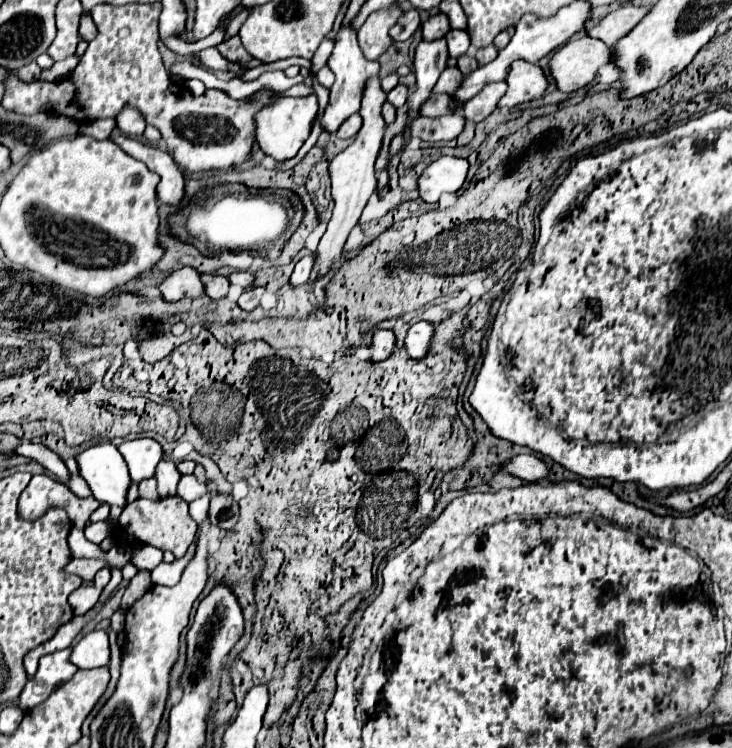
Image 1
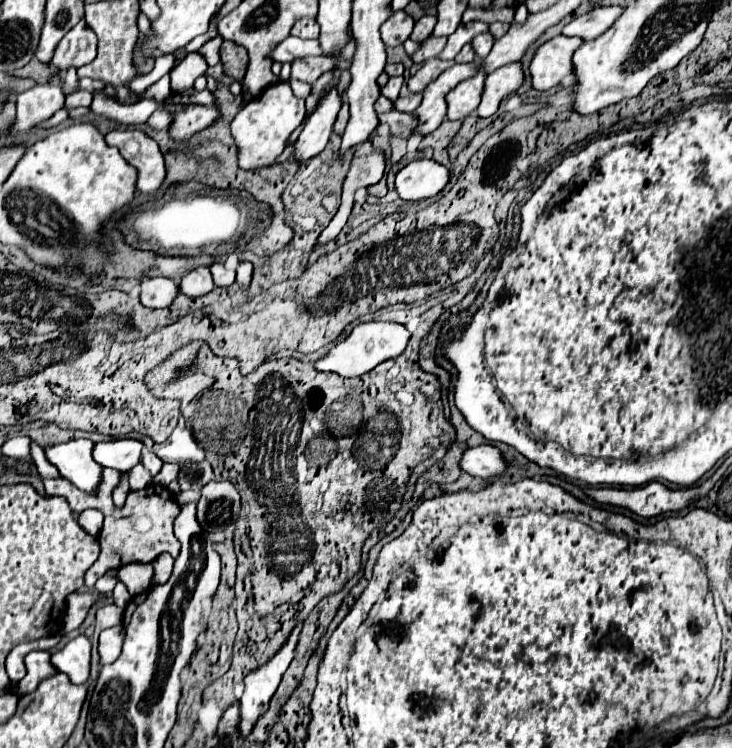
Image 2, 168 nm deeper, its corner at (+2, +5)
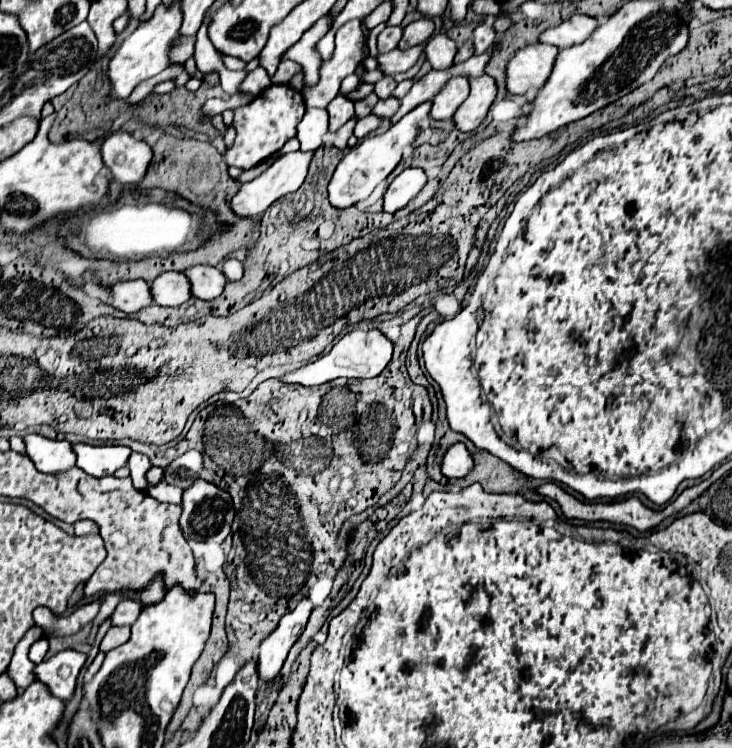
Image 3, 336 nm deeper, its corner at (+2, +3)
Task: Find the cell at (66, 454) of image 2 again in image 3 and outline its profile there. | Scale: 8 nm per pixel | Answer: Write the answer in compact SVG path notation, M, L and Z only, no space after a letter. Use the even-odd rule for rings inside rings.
M40 434L24 436L26 456L40 472L58 474L74 466L74 452L68 440L50 440Z

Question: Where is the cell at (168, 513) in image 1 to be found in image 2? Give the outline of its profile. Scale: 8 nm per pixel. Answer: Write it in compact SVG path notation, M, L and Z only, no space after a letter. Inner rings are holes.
M104 470L104 484L100 486L96 496L90 496L82 490L78 490L72 482L66 482L64 478L44 478L45 494L60 494L68 500L72 512L80 514L86 508L98 508L104 515L103 527L100 537L106 539L106 552L108 548L112 550L112 554L116 554L120 560L118 562L110 562L110 558L98 558L92 568L86 572L86 586L94 588L94 582L104 576L104 572L108 568L120 568L124 564L130 562L152 562L154 558L158 558L162 552L170 552L174 558L180 552L180 542L174 536L172 524L174 518L180 514L180 506L176 504L174 494L166 488L166 486L158 486L158 484L150 484L142 490L130 492L126 498L124 508L116 508L112 502L112 488L118 484L118 470Z

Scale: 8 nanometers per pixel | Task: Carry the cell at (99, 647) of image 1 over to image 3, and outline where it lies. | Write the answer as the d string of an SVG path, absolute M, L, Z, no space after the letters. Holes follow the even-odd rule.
M62 650L50 660L38 664L34 668L34 676L38 682L50 688L52 696L58 696L60 700L70 700L74 694L78 672L84 666L84 662L86 662L84 654L74 650Z

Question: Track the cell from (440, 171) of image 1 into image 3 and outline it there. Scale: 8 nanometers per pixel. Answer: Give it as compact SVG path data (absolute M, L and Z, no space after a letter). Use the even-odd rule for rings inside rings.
M406 168L388 186L384 194L384 212L396 212L404 208L426 184L426 174L420 168Z

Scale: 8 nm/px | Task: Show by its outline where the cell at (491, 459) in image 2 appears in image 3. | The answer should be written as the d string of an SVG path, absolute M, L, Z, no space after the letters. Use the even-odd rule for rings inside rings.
M452 444L442 458L440 470L446 478L464 478L472 470L474 462L464 444Z

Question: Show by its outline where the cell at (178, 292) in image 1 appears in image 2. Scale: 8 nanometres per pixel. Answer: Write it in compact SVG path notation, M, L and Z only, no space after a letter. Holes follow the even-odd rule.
M156 276L142 280L142 294L140 300L148 308L166 308L178 296L178 282L172 278Z

